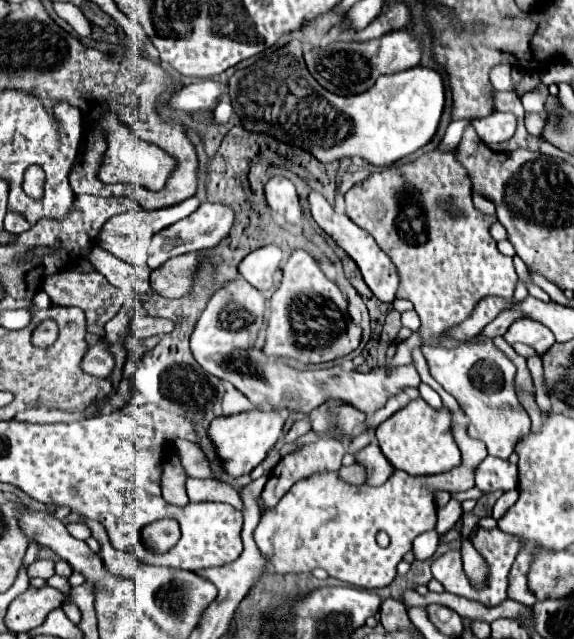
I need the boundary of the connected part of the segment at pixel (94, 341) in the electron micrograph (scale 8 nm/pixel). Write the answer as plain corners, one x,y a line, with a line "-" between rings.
86,333
86,343
88,343
88,351
82,357
82,371
94,377
110,377
112,369
114,369
114,359
110,355
108,349
102,347
100,343
102,337
94,335
94,333

